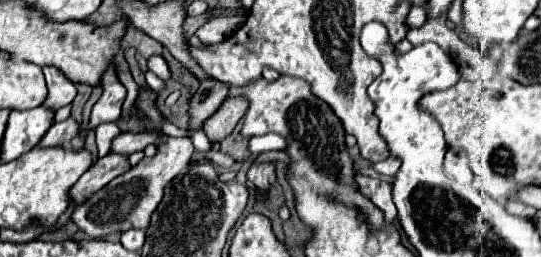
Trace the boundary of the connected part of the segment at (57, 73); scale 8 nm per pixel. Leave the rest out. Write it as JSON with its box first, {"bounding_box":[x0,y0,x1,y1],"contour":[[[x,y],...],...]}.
{"bounding_box":[43,68,77,110],"contour":[[[43,68],[45,80],[47,80],[47,100],[43,102],[43,106],[47,106],[49,110],[59,110],[61,106],[67,106],[73,102],[77,90],[73,86],[73,82],[67,82],[67,78],[63,78],[61,70],[53,70],[53,68]]]}

